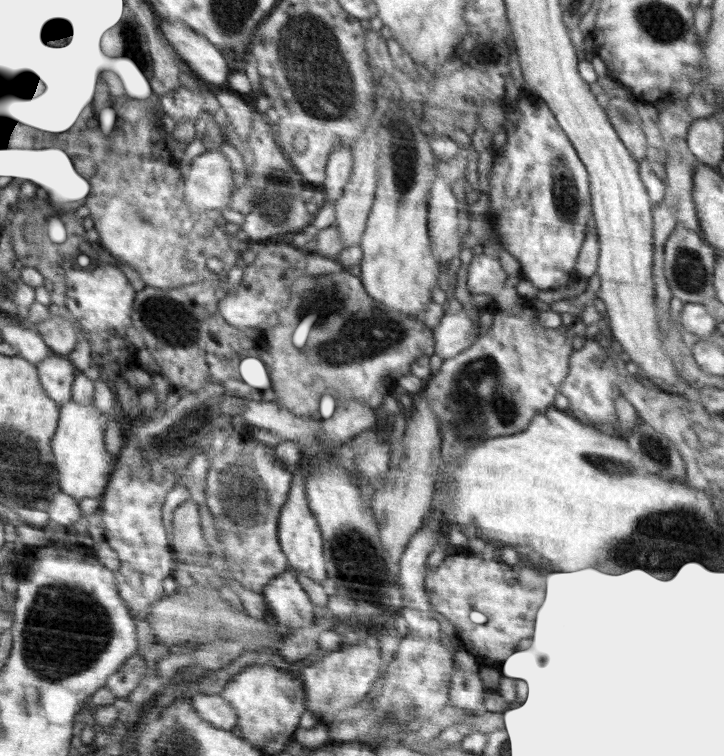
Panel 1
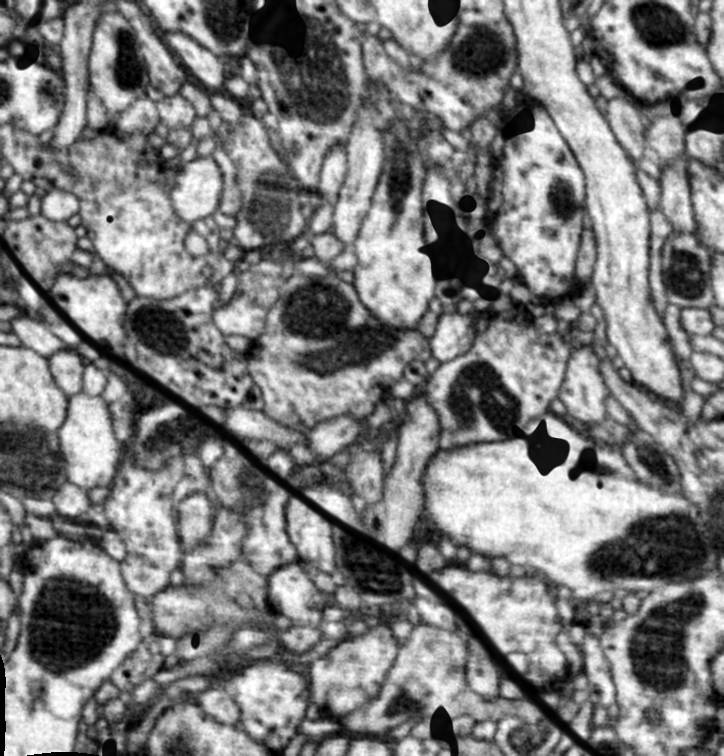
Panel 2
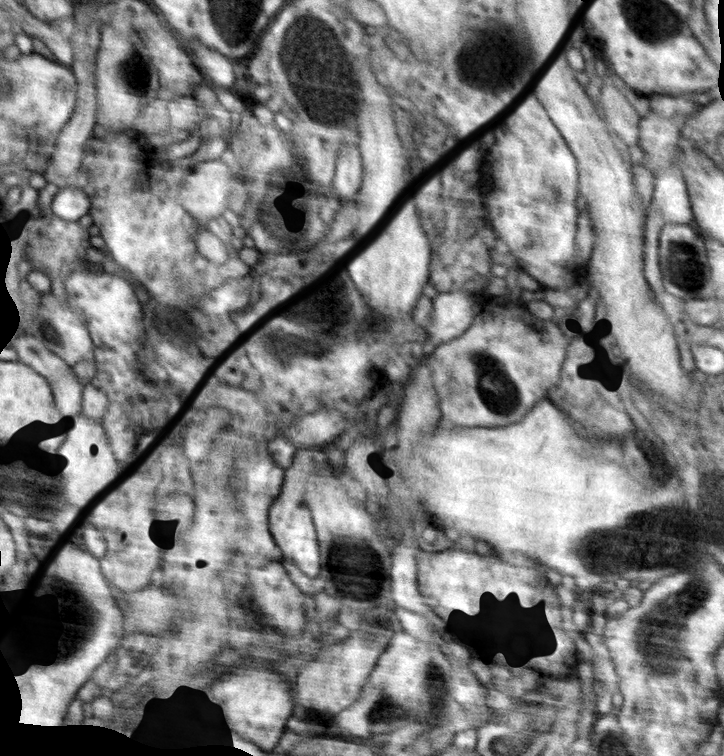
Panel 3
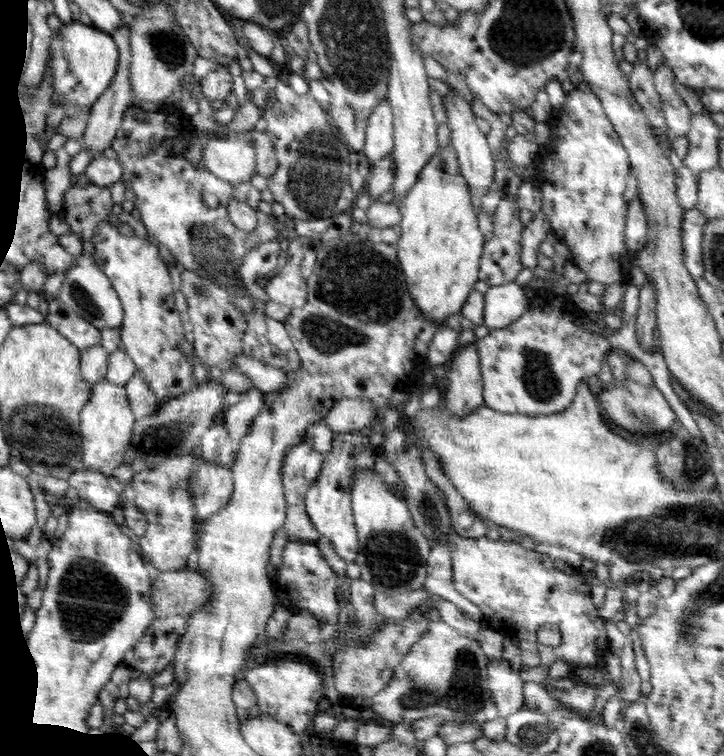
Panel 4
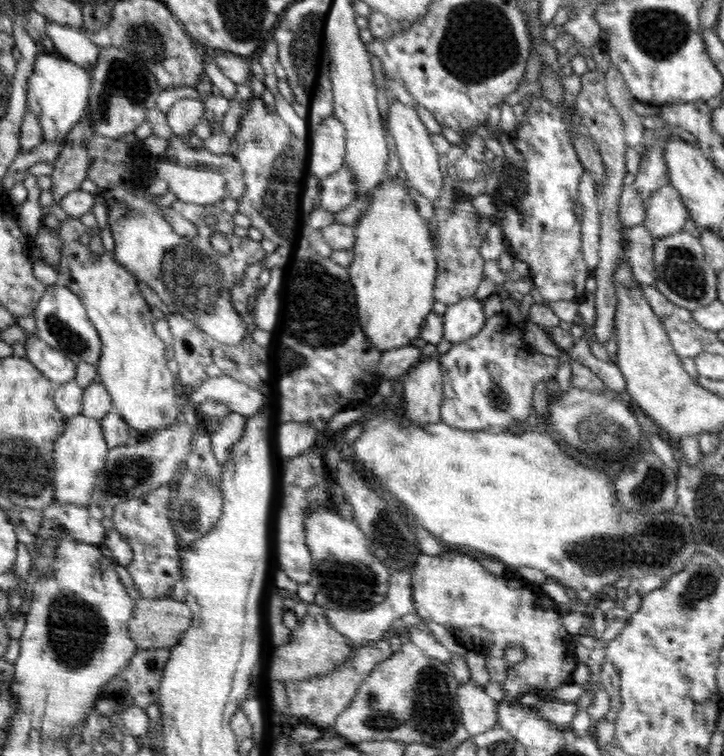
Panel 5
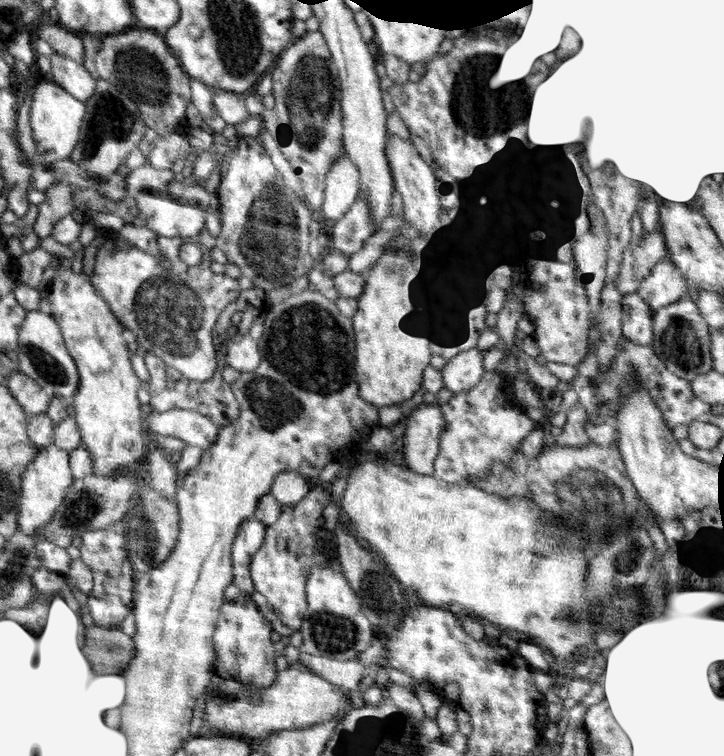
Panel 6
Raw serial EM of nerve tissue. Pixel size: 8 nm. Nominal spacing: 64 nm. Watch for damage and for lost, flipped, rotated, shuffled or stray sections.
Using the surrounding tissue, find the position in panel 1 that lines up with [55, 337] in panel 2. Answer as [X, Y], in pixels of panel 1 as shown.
[46, 347]

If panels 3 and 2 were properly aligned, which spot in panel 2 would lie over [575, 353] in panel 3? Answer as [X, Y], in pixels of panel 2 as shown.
[577, 365]

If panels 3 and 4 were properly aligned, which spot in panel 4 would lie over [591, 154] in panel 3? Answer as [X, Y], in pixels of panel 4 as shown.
[640, 148]

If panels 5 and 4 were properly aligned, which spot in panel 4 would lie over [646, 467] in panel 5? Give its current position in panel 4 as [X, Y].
[684, 454]

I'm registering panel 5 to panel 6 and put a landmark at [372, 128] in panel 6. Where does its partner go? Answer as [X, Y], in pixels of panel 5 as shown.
[360, 79]

